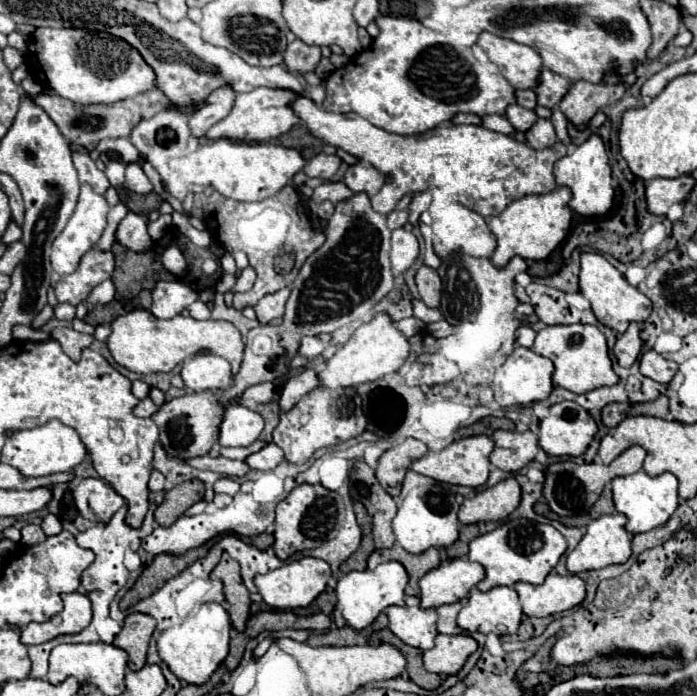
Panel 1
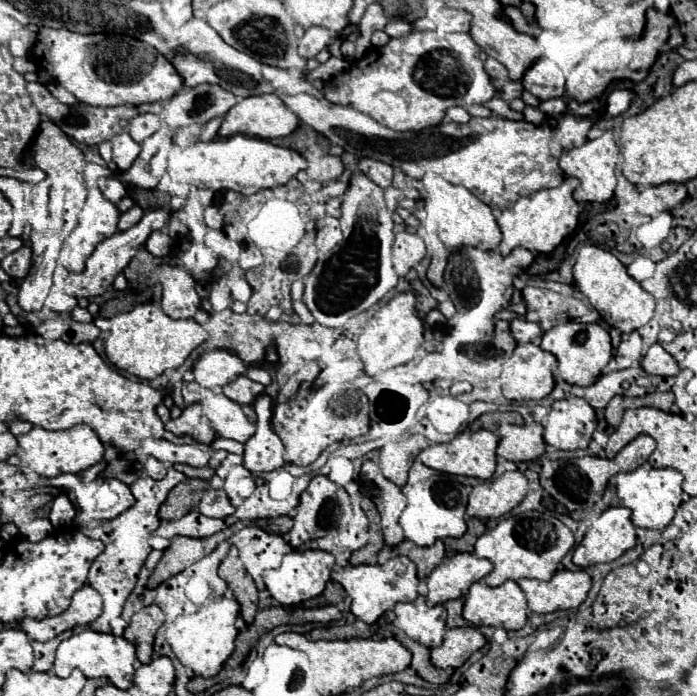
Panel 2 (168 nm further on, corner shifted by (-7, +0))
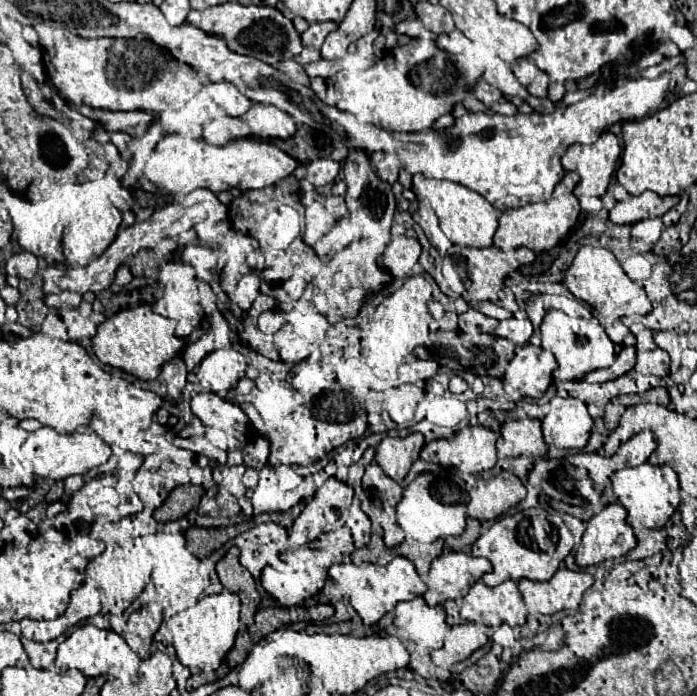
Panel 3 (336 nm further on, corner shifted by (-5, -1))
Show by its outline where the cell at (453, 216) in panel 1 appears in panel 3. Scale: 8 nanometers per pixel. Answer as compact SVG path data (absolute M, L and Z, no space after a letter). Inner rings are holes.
M414 175L414 189L418 189L418 195L434 209L440 229L448 235L448 239L454 245L460 247L490 247L492 235L498 227L498 215L496 209L476 191L442 179L426 179L422 175Z

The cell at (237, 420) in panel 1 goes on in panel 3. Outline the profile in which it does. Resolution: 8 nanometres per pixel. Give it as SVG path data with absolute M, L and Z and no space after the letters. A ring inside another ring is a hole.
M194 393L190 407L192 415L198 417L206 427L218 427L226 433L236 433L248 425L244 411L232 401L218 399L216 393Z

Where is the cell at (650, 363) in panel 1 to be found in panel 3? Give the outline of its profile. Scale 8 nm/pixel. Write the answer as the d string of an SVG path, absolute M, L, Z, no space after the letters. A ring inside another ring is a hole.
M660 349L652 351L636 351L636 367L634 371L642 375L656 375L666 377L668 375L668 355Z

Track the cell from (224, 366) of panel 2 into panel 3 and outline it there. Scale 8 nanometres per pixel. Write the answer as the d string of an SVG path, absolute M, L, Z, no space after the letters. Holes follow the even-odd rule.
M220 347L208 353L194 369L194 375L204 391L220 393L234 387L246 369L246 357L234 347Z

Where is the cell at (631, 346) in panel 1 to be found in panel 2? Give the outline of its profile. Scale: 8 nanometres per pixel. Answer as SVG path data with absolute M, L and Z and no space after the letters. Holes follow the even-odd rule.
M634 330L628 336L624 336L622 342L620 342L620 346L618 346L616 358L614 358L616 366L618 368L630 368L640 358L640 352L642 352L642 338Z

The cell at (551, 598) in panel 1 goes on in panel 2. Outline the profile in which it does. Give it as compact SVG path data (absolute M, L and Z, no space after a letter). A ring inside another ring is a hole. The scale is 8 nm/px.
M558 570L550 582L518 580L518 586L528 598L528 606L536 614L550 614L556 610L578 608L590 590L590 576L584 570Z

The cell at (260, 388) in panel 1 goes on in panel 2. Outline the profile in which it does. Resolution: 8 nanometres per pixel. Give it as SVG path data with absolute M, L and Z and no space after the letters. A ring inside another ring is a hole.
M238 376L232 384L226 384L222 390L224 390L224 396L228 396L238 404L254 404L254 400L260 394L264 394L264 386L248 380L246 376Z

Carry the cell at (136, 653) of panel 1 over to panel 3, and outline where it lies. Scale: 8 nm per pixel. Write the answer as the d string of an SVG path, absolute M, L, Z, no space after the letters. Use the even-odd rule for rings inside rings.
M156 603L142 605L140 609L134 609L128 615L122 635L126 643L138 653L140 659L146 659L150 655L150 641L160 623L162 623L162 609Z

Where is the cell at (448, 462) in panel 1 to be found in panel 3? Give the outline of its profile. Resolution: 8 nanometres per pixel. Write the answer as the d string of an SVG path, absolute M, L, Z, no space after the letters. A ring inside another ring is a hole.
M482 425L462 427L448 437L424 443L418 455L424 461L452 465L462 473L480 473L496 465L494 441L496 435Z

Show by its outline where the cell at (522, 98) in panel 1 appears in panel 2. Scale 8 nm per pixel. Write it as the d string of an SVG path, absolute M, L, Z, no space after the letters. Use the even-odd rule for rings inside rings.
M506 82L500 88L500 98L502 100L514 100L514 98L520 98L522 92L524 92L522 82Z

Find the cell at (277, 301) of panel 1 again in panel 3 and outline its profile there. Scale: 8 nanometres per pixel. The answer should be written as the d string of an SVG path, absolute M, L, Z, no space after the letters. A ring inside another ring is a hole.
M264 311L258 319L256 319L256 325L260 331L264 333L276 333L282 325L284 325L284 315L278 313L278 311Z

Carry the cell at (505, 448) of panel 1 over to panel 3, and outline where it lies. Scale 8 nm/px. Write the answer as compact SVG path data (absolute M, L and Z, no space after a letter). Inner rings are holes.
M526 417L504 423L496 439L496 451L498 457L534 457L546 451L540 419Z

